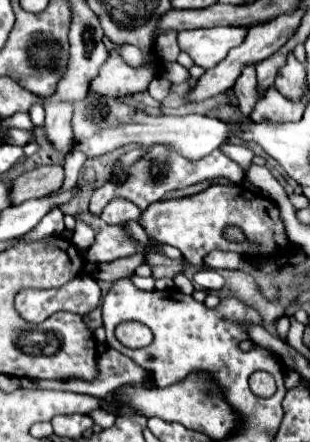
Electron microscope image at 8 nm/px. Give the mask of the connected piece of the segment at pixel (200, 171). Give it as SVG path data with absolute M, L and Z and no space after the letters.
M155 145L155 147L149 147L149 153L139 159L133 167L131 167L131 177L125 185L109 185L105 183L103 187L95 189L93 197L91 197L91 205L89 205L89 211L93 215L99 215L103 211L103 207L109 203L111 197L123 197L131 203L135 203L141 211L145 211L151 203L155 201L161 201L169 191L177 191L177 189L185 189L197 181L203 181L203 179L213 179L213 177L225 177L229 179L229 183L233 185L241 185L243 183L243 171L237 163L233 163L229 157L225 157L221 153L221 149L215 149L211 155L199 159L199 161L189 161L185 157L181 157L179 153L163 147L163 145Z

